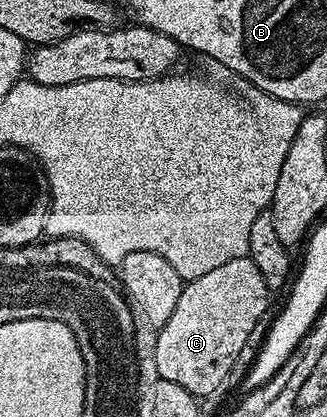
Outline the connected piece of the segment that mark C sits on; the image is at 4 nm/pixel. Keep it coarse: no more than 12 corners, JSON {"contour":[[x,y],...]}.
{"contour":[[247,257],[189,279],[157,369],[197,397],[228,379],[268,311]]}

